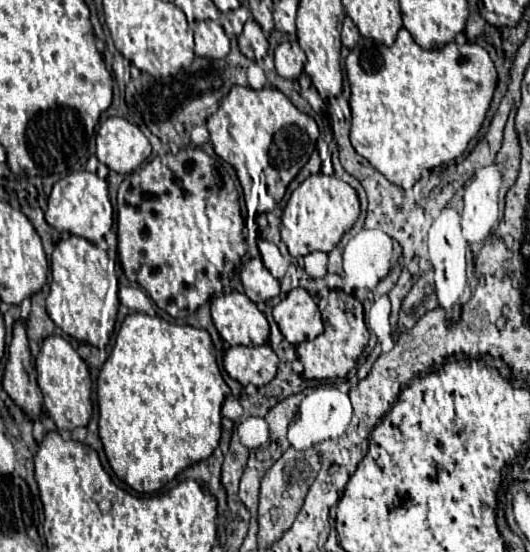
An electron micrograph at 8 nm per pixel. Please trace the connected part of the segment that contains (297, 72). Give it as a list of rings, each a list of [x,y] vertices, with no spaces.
[[[286,41],[276,47],[274,63],[276,63],[276,71],[280,77],[296,81],[304,71],[306,53],[300,49],[296,41]]]

